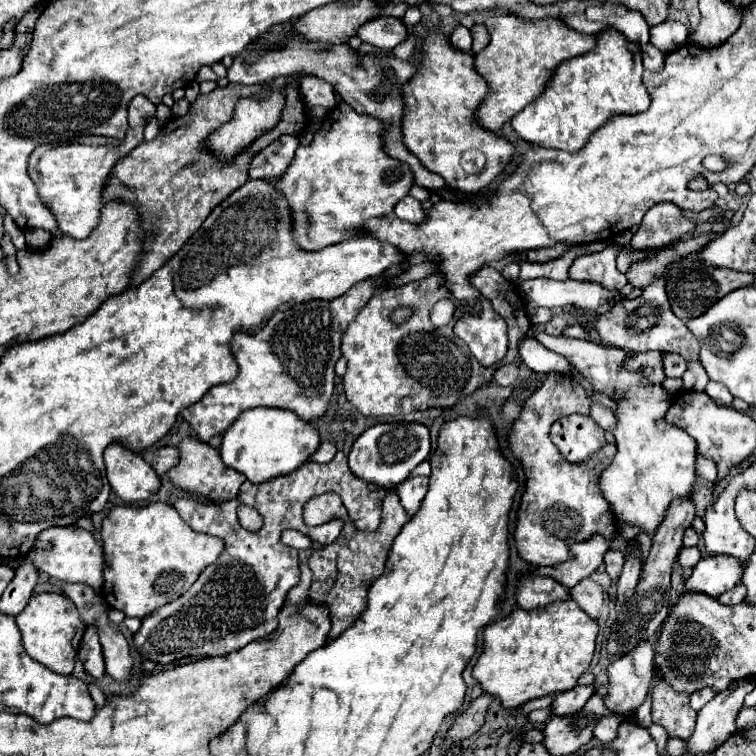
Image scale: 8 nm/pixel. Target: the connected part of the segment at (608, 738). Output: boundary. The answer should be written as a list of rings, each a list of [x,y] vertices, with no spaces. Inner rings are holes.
[[[604,716],[600,718],[600,722],[596,724],[594,728],[594,736],[604,742],[604,744],[610,744],[612,740],[616,740],[616,732],[618,732],[618,726],[620,726],[620,718],[618,716]]]

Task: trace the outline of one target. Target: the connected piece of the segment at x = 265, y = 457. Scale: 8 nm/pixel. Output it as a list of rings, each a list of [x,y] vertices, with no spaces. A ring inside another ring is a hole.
[[[252,408],[224,432],[220,458],[226,466],[242,472],[250,482],[266,482],[280,474],[290,474],[302,466],[318,444],[318,430],[312,424],[306,424],[294,412],[280,408]]]

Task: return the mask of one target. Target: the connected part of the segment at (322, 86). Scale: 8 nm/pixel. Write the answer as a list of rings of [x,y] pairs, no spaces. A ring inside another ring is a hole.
[[[304,74],[300,78],[300,92],[308,106],[324,106],[324,108],[336,106],[332,84],[328,84],[326,80],[320,80],[318,76]]]

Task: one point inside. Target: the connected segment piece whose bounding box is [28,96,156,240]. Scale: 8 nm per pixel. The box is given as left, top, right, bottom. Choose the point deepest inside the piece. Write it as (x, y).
(71, 177)

